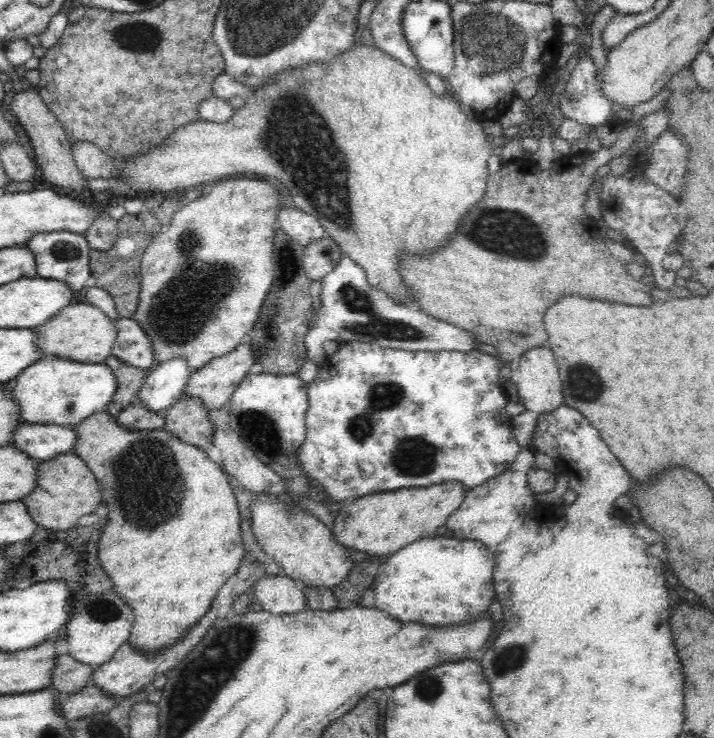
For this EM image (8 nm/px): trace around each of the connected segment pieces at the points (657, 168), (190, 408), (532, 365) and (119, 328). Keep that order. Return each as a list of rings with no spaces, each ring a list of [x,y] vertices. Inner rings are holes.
[[[673,130],[662,132],[654,144],[640,149],[640,153],[648,160],[642,175],[678,199],[685,187],[683,182],[688,149],[687,144]]]
[[[183,398],[162,412],[162,417],[165,420],[163,429],[182,439],[182,442],[201,449],[212,444],[214,425],[210,422],[208,409],[202,405],[200,398]]]
[[[548,346],[521,354],[519,368],[513,373],[519,400],[526,410],[542,414],[565,404],[556,359]]]
[[[121,317],[113,322],[118,336],[113,344],[111,355],[128,366],[150,370],[156,362],[154,360],[153,346],[146,332],[133,318]]]

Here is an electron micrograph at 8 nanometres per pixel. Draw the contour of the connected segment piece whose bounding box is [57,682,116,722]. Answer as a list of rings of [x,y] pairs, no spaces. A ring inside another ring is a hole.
[[[90,682],[79,693],[59,699],[59,712],[70,722],[99,712],[109,712],[116,707],[114,697],[104,694],[96,685]]]

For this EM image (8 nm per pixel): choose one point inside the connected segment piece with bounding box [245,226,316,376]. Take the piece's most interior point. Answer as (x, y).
(278, 338)

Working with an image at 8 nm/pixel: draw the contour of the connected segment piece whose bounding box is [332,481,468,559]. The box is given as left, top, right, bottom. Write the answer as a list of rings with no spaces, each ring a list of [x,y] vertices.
[[[448,481],[442,484],[430,485],[427,487],[412,487],[411,489],[394,490],[390,493],[374,493],[371,495],[366,495],[360,498],[360,500],[352,502],[352,504],[346,504],[346,506],[344,506],[344,508],[338,512],[338,516],[334,518],[334,532],[332,532],[332,534],[334,535],[334,538],[336,538],[337,542],[346,549],[358,550],[358,552],[370,552],[370,554],[380,554],[380,558],[385,559],[386,556],[382,556],[382,554],[388,554],[389,556],[397,550],[403,549],[404,547],[410,545],[412,542],[418,542],[418,539],[433,536],[436,529],[444,525],[448,520],[448,517],[455,510],[458,510],[458,507],[463,503],[467,491],[467,488],[464,487],[462,483],[458,481]]]

